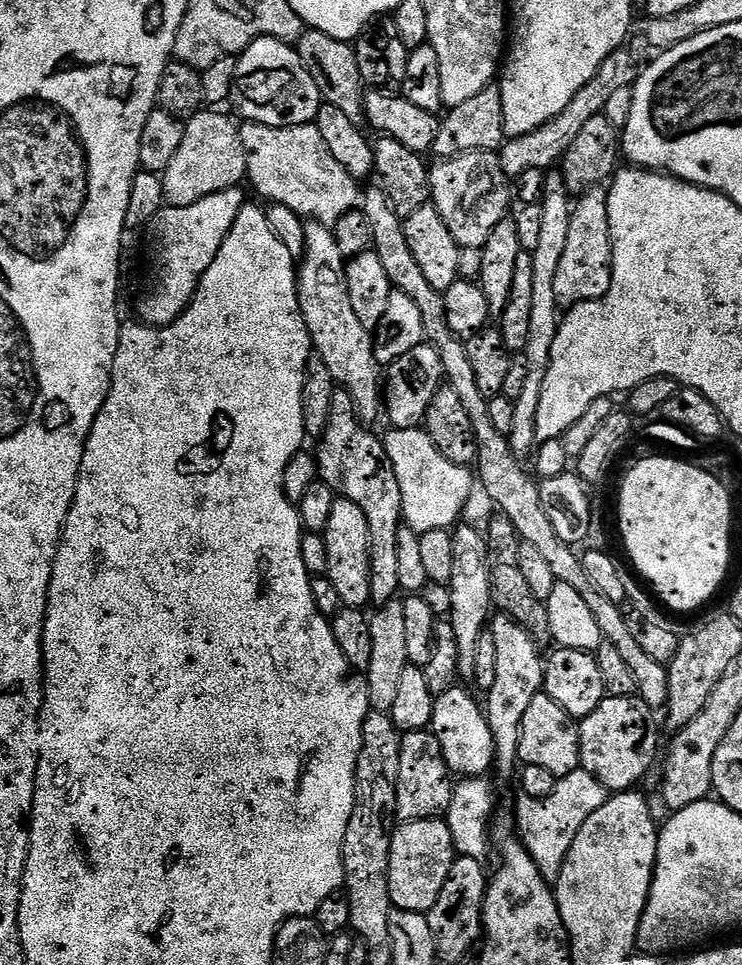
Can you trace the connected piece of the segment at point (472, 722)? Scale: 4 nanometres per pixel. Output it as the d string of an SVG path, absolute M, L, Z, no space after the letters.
M462 686L451 688L440 696L435 697L434 714L430 730L438 738L442 746L443 757L446 758L450 772L467 778L481 776L487 773L495 763L493 735L490 726L483 715L481 705L464 690Z

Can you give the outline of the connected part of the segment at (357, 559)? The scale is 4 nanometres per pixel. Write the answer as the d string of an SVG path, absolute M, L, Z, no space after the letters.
M337 498L334 510L330 510L330 522L322 534L326 542L326 555L330 561L327 578L334 582L345 608L367 609L370 604L370 526L366 526L366 514L362 514L359 506L354 502Z

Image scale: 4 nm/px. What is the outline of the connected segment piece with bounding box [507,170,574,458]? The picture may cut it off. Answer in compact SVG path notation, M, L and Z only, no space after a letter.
M552 170L544 178L544 197L542 206L542 231L538 241L538 250L532 253L534 262L534 295L530 314L530 335L526 338L523 355L528 360L530 375L522 394L514 406L514 430L508 435L514 454L521 458L531 457L537 447L536 419L538 418L538 401L542 395L542 382L546 382L546 370L550 370L550 350L554 350L554 338L562 319L562 309L554 295L554 278L558 274L558 262L562 262L562 253L566 251L566 242L570 231L570 218L574 207L573 197L564 181L564 173Z

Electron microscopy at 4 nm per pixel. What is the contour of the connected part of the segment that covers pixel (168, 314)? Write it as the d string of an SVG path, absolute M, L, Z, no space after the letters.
M240 186L227 188L190 206L166 206L149 222L146 235L152 239L152 249L148 252L152 265L148 268L148 289L140 300L139 319L143 323L161 328L173 324L188 309L202 282L202 274L218 258L222 242L226 242L226 234L234 226L234 218L244 209L246 197L242 189Z

